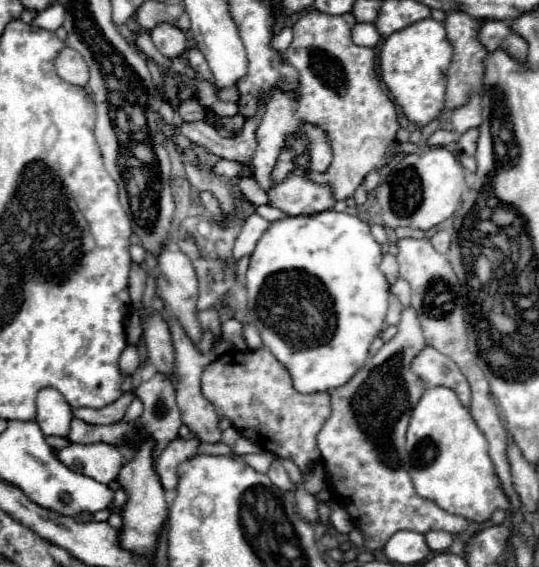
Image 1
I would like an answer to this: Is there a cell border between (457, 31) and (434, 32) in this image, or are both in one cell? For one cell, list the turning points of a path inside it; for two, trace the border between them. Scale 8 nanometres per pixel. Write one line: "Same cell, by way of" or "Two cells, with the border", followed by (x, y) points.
Two cells, with the border (444, 23), (448, 40), (454, 47), (454, 57), (447, 73), (448, 83), (445, 112)

